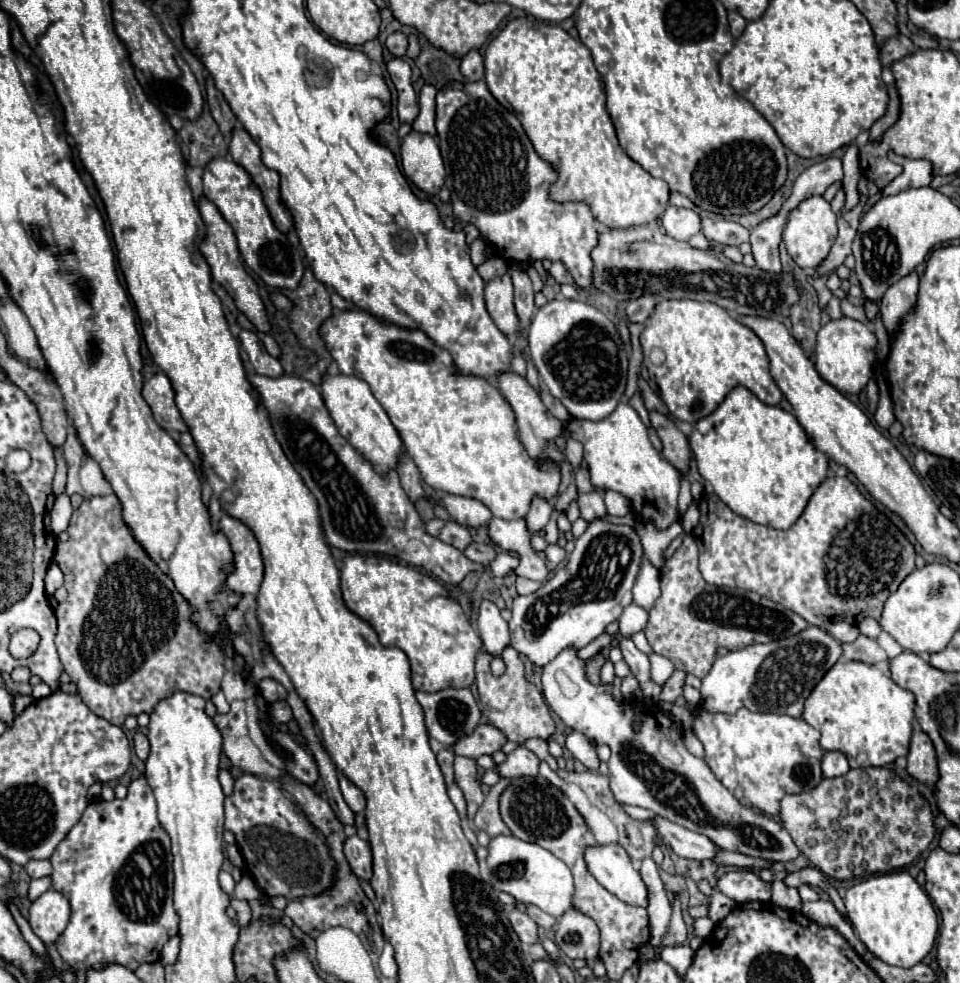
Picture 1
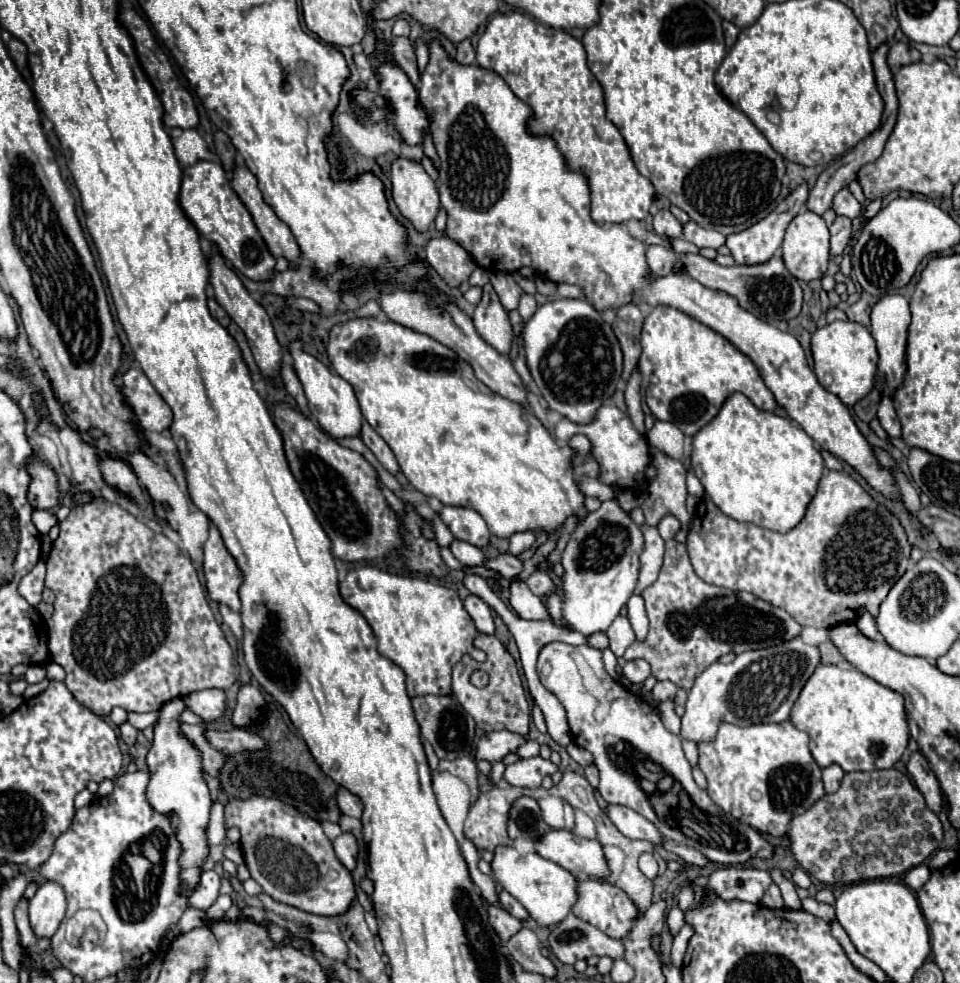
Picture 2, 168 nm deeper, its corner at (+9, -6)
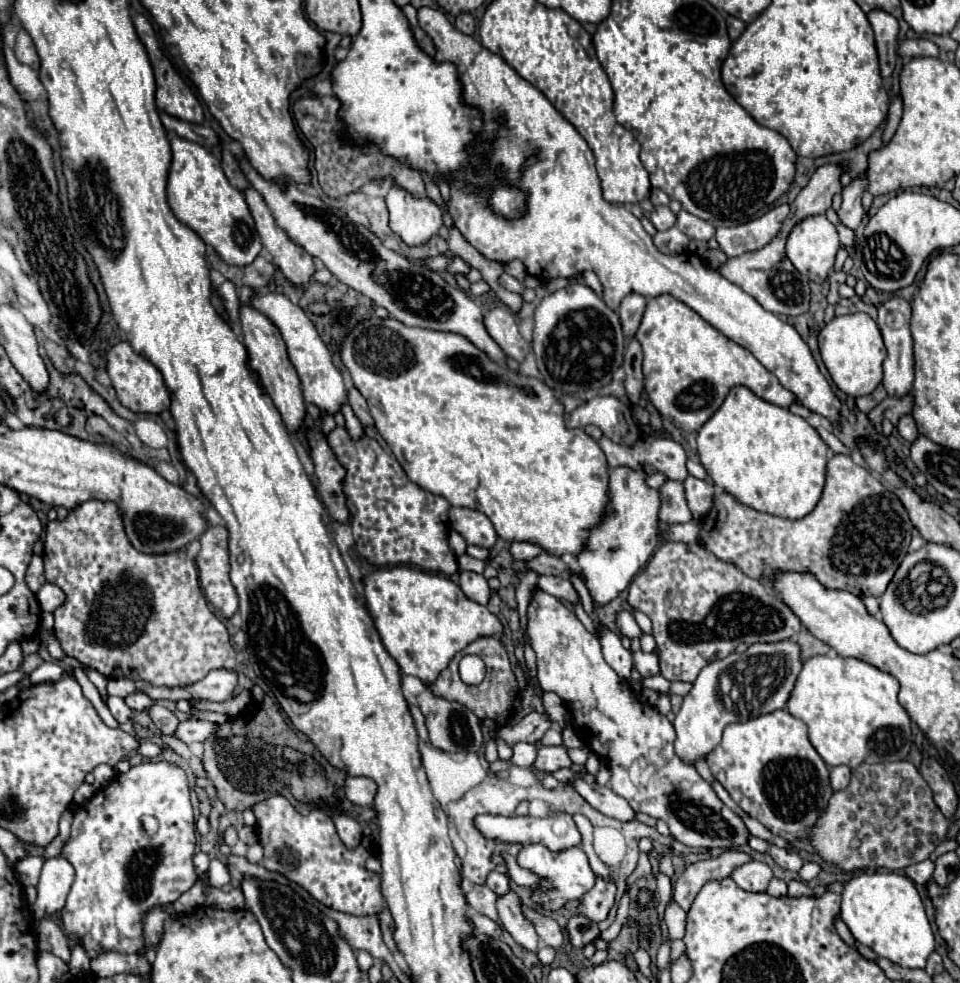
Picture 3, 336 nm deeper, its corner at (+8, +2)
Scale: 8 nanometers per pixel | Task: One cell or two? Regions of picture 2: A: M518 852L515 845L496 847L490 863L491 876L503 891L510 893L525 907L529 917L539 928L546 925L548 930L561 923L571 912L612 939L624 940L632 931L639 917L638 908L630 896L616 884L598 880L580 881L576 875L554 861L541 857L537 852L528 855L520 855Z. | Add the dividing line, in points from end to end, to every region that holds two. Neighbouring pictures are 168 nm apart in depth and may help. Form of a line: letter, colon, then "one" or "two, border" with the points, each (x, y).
A: two, border (577, 879), (576, 899), (571, 907), (571, 911)

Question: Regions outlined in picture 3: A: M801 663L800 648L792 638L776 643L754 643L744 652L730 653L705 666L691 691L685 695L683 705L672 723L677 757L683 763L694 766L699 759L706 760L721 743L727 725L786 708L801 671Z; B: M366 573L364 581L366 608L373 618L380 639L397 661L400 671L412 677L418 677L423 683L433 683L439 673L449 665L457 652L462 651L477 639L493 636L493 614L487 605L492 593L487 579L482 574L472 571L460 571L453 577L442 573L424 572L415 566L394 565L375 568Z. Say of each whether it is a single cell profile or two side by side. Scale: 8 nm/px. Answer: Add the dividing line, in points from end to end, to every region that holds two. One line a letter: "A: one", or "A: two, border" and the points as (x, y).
A: one
B: two, border (456, 579), (458, 586), (470, 598), (486, 606)

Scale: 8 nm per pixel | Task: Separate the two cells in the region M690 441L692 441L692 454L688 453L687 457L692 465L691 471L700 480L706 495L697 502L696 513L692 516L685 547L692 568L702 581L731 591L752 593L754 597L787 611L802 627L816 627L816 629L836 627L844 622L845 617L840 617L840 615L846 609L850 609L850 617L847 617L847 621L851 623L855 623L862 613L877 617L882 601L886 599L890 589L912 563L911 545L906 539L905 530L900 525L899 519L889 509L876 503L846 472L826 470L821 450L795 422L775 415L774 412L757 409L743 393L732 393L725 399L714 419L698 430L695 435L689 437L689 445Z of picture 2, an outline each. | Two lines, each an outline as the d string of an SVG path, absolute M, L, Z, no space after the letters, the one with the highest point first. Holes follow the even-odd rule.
M740 392L732 393L725 399L714 419L698 430L695 435L689 437L689 445L690 441L692 441L692 454L688 453L687 457L689 457L692 465L691 471L700 480L706 496L728 517L732 517L732 519L740 522L753 523L753 525L758 525L758 527L763 527L763 529L770 529L770 531L777 531L777 533L787 533L800 523L800 520L804 518L808 504L812 501L814 494L816 494L820 478L826 472L821 450L817 448L814 440L801 427L789 418L775 415L774 412L757 409L750 402L750 399Z
M826 470L804 518L787 533L736 521L725 515L706 495L697 502L695 512L685 547L696 575L709 585L752 593L754 597L787 611L802 627L836 627L844 622L845 617L840 615L846 609L850 609L847 621L851 623L855 623L862 613L876 618L882 601L912 563L911 545L899 519L876 503L846 472Z

